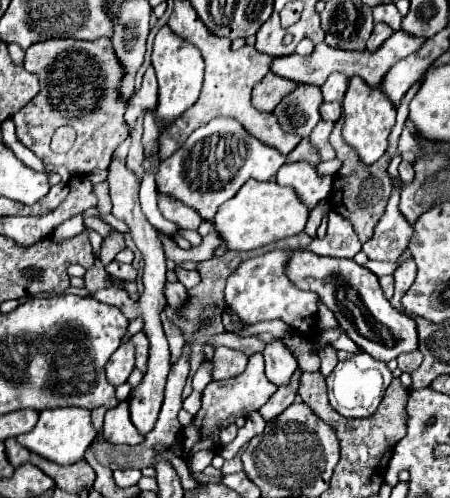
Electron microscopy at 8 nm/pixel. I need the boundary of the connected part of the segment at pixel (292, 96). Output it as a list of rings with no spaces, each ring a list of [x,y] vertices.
[[[298,84],[298,88],[294,88],[294,92],[290,92],[286,100],[282,100],[276,106],[274,116],[278,118],[284,132],[308,138],[312,128],[320,120],[318,112],[320,104],[322,104],[322,92],[318,86]]]

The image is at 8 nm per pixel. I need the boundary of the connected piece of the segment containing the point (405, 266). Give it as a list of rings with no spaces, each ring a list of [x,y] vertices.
[[[408,260],[408,262],[402,262],[400,268],[394,272],[394,296],[390,300],[390,304],[396,308],[396,310],[402,310],[402,304],[400,304],[400,298],[406,294],[406,290],[412,286],[416,278],[416,264],[414,260]]]

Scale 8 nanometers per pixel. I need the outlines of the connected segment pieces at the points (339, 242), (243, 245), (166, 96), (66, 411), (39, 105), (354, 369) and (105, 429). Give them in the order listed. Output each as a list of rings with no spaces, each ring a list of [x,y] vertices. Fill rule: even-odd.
[[[332,210],[330,218],[328,218],[328,232],[326,232],[326,236],[322,240],[314,238],[310,242],[310,246],[298,248],[298,250],[314,252],[316,256],[352,258],[354,254],[360,252],[360,248],[362,248],[362,242],[358,240],[352,224]]]
[[[248,180],[234,198],[220,206],[214,226],[230,250],[256,250],[270,242],[300,234],[308,222],[308,216],[310,210],[290,186],[278,186],[272,180]]]
[[[162,26],[154,40],[152,66],[158,76],[156,118],[160,118],[164,122],[172,122],[198,100],[198,94],[202,88],[202,78],[204,78],[204,60],[202,60],[198,48],[194,48],[190,42],[176,36],[168,26]]]
[[[54,408],[54,410],[42,410],[40,412],[40,420],[38,424],[18,436],[18,442],[28,448],[30,452],[34,454],[40,454],[56,464],[74,464],[78,460],[84,458],[84,450],[92,444],[92,440],[96,438],[96,432],[94,432],[94,426],[90,422],[90,410],[86,408]]]
[[[50,38],[44,42],[36,42],[26,50],[24,56],[24,68],[40,78],[40,94],[30,100],[20,112],[12,116],[12,122],[16,126],[16,138],[30,148],[44,164],[62,166],[66,164],[68,170],[74,170],[78,176],[90,174],[94,168],[108,168],[110,158],[114,150],[124,142],[128,136],[128,126],[124,122],[126,104],[118,100],[118,84],[122,82],[122,64],[114,56],[114,48],[110,44],[110,38],[98,38],[94,42],[74,40],[74,38]],[[58,126],[72,126],[76,130],[76,142],[66,154],[54,154],[50,150],[50,138]]]
[[[354,354],[352,358],[340,360],[336,364],[334,372],[326,378],[330,404],[336,412],[340,412],[346,418],[366,418],[366,416],[370,416],[378,408],[378,404],[384,396],[384,390],[390,382],[392,382],[392,372],[388,370],[388,366],[384,362],[374,360],[368,354]]]
[[[120,402],[116,408],[108,410],[104,416],[104,426],[102,426],[102,438],[110,444],[142,444],[144,436],[134,430],[130,422],[130,412],[128,412],[128,402]]]

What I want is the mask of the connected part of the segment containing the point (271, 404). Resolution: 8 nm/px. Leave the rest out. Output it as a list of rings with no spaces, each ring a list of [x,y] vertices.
[[[300,370],[294,372],[290,386],[278,388],[278,392],[258,410],[260,416],[262,416],[266,422],[274,420],[278,414],[282,414],[282,412],[294,402],[294,396],[296,396],[296,390],[298,390],[298,376],[300,376]]]

